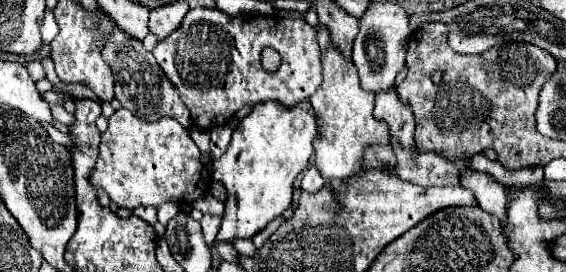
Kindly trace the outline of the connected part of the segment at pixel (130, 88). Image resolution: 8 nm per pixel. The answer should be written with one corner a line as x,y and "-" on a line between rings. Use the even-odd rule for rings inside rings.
116,27
110,33
110,37
106,39
106,45
102,49
102,55
104,55
106,63
110,63
110,67
114,71
116,99
120,101
120,105
124,109
132,111
136,117
140,117
144,121
158,121
160,117
172,117
180,125
186,125
186,127
192,125
188,107
184,107
180,103
180,97
178,97
176,87
166,79
166,75
162,73
162,69
158,67
154,55
148,53
142,47
140,41
132,39
120,27

